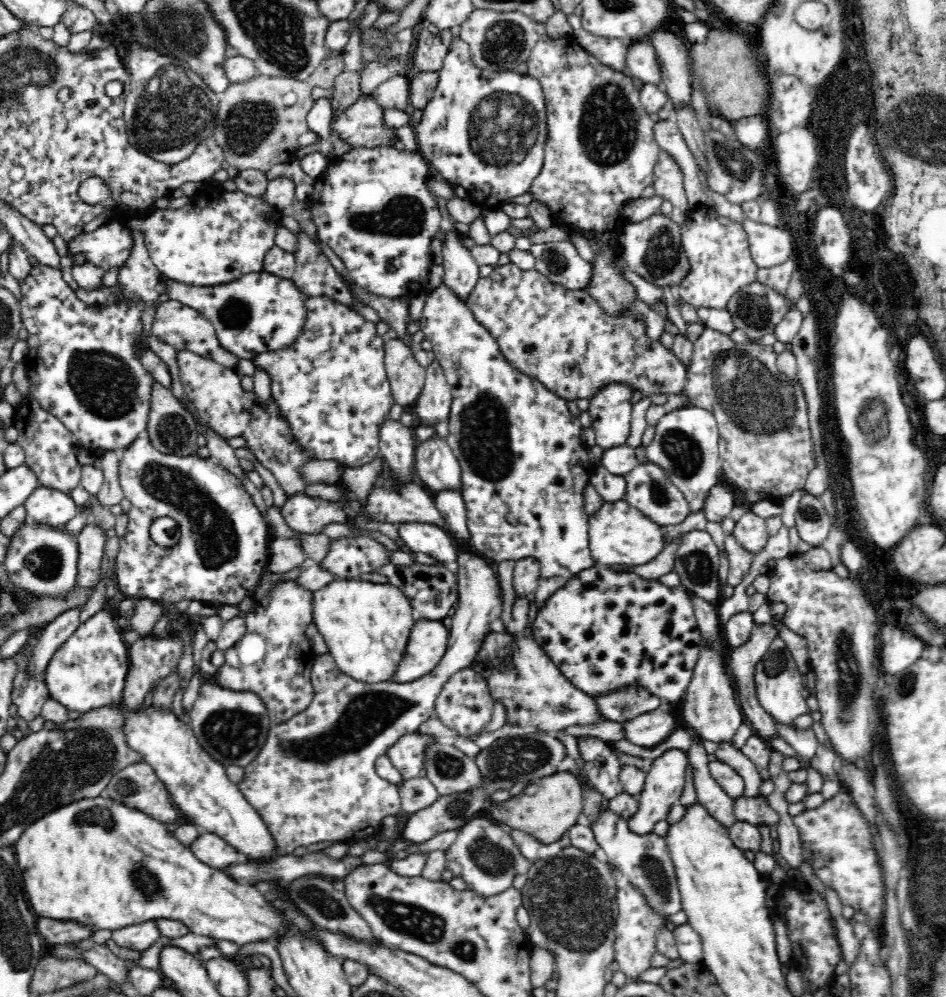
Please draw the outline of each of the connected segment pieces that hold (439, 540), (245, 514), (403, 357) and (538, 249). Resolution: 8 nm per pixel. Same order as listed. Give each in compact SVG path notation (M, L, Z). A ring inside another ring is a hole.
M404 522L396 526L407 551L424 552L439 562L443 562L450 572L456 574L457 544L445 530L426 522Z
M141 434L136 440L134 440L134 442L132 442L132 444L130 444L130 446L127 446L120 452L119 485L122 488L126 500L129 500L131 504L131 508L127 512L127 515L129 516L127 529L124 536L120 539L119 551L114 564L115 585L121 592L127 597L136 597L138 599L152 599L153 601L164 600L164 602L170 604L175 604L176 602L180 602L180 600L198 601L207 602L216 607L221 607L226 604L238 606L244 598L253 598L261 576L268 567L268 549L271 539L268 534L267 519L262 516L262 513L257 509L257 505L253 503L249 493L246 492L246 488L242 485L242 482L238 480L237 476L228 472L228 470L220 465L212 456L205 459L194 454L185 458L184 456L176 456L160 452L157 448L153 447L153 444L150 442L150 439L146 434ZM161 516L170 516L176 520L176 523L178 523L178 533L180 533L180 538L178 538L178 544L172 546L172 548L162 548L150 538L150 523L155 518Z
M398 338L388 340L384 344L384 351L385 369L395 403L403 407L414 405L416 400L418 400L418 396L420 396L420 392L422 392L422 386L424 386L426 367L422 367L416 361L414 351Z
M565 241L534 244L530 252L535 257L535 270L546 276L551 282L569 290L585 290L589 286L593 268L590 263L580 257L572 243Z

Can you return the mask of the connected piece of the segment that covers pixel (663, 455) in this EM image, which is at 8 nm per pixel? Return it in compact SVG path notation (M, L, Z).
M684 406L682 409L669 410L655 426L655 437L646 446L647 460L662 467L670 481L684 493L684 498L690 505L690 512L703 510L706 497L710 490L719 485L723 477L722 465L719 457L719 430L715 416L709 410Z

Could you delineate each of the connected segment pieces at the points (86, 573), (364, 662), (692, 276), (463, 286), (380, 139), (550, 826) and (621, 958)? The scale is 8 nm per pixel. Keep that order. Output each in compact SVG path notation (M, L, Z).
M96 523L88 524L77 534L77 586L95 588L100 581L100 562L105 555L107 534Z
M337 578L334 582L322 586L320 590L314 590L312 618L339 670L366 684L393 683L392 676L398 670L398 664L402 662L410 631L417 623L410 601L399 588L390 583L373 583L360 578Z
M706 208L704 212L690 210L687 220L681 225L681 244L690 262L690 272L685 280L675 289L684 301L698 308L727 308L728 301L742 288L752 285L758 280L758 270L751 257L747 233L740 223L732 222Z
M448 224L442 225L442 267L444 281L462 301L466 302L480 279L480 266L462 244L462 237Z
M371 95L359 96L358 102L352 104L350 108L341 112L341 115L336 120L331 120L331 130L338 133L340 139L353 148L360 146L364 148L376 148L376 146L393 146L396 140L396 129L387 128L384 125L383 110Z
M558 771L542 777L537 784L531 785L529 789L516 796L511 796L497 807L494 807L491 801L485 805L485 810L492 812L490 816L494 822L504 823L512 829L526 832L542 844L559 840L566 831L577 824L578 815L583 808L584 798L580 778L568 771Z
M624 882L622 887L617 889L617 905L619 913L615 926L614 961L618 963L619 970L626 974L627 980L634 981L640 973L651 968L651 958L656 952L654 936L658 934L660 926L668 924L668 918L654 913L642 891L628 882Z

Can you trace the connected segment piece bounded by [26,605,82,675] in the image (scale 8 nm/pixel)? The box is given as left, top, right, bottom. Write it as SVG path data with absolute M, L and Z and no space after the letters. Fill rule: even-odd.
M82 605L66 610L39 631L39 636L32 645L32 656L28 660L26 673L44 674L54 653L80 626L80 608Z

